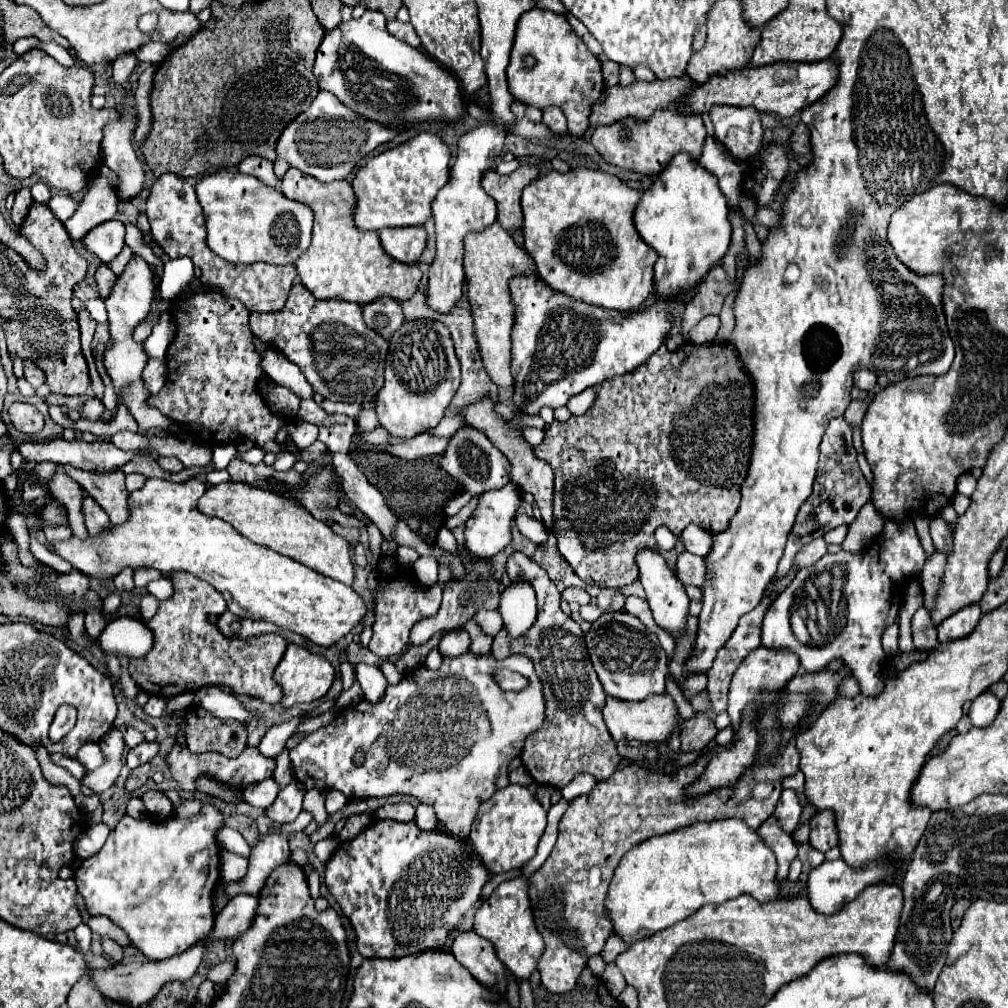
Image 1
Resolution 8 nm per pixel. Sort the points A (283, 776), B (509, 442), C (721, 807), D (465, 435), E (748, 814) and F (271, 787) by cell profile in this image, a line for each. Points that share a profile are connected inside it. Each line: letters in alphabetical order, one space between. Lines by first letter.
A
B
C E
D
F

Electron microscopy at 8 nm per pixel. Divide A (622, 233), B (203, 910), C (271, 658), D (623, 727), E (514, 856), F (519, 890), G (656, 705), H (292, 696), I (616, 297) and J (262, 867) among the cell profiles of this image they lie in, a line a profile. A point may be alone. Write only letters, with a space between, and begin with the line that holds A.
A I
B
C
D G
E
F
H
J

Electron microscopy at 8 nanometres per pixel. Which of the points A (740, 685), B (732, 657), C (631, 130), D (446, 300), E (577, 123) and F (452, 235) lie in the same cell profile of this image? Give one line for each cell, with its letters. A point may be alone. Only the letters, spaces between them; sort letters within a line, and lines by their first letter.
A
B
C
D F
E

